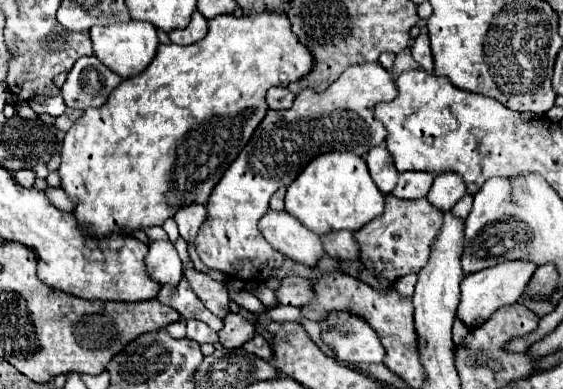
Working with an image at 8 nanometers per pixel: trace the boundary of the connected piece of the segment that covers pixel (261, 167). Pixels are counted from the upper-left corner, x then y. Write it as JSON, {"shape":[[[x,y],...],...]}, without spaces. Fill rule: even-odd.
{"shape":[[[374,62],[348,68],[322,94],[302,90],[290,110],[268,110],[252,140],[224,172],[224,178],[216,184],[216,190],[212,190],[212,198],[208,198],[208,218],[196,238],[200,260],[208,268],[244,282],[264,282],[268,278],[280,280],[286,276],[310,278],[310,268],[284,258],[284,254],[264,240],[258,230],[258,220],[268,210],[270,196],[280,186],[290,186],[304,166],[318,154],[352,150],[354,154],[364,156],[370,148],[380,146],[386,138],[386,130],[374,118],[374,106],[378,102],[394,100],[396,94],[398,90],[392,74]]]}

